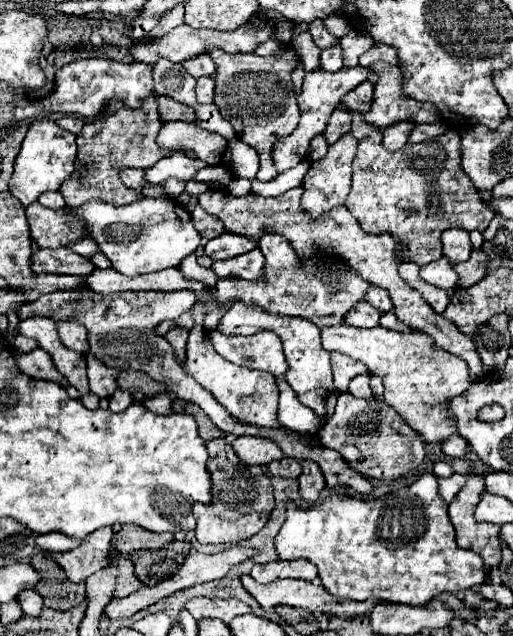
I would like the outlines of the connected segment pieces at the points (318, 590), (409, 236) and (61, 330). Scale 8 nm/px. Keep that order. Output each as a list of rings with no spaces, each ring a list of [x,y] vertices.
[[[240,575],[240,583],[242,587],[260,603],[262,609],[274,609],[276,605],[292,605],[292,607],[302,607],[308,609],[312,613],[326,613],[326,615],[342,615],[342,617],[360,617],[364,615],[372,605],[376,605],[378,601],[370,601],[370,603],[354,603],[352,599],[340,599],[330,595],[318,581],[302,581],[302,579],[278,579],[274,583],[268,585],[260,585],[256,583],[250,575]]]
[[[352,113],[352,135],[358,141],[358,153],[352,163],[354,169],[352,189],[344,205],[358,219],[360,227],[366,233],[370,235],[390,233],[398,241],[400,261],[426,265],[442,255],[442,245],[440,245],[442,225],[456,225],[456,227],[464,225],[464,231],[486,231],[494,213],[484,207],[486,203],[482,203],[482,197],[478,195],[476,187],[460,169],[460,137],[456,131],[448,131],[438,139],[430,139],[426,143],[416,143],[416,145],[406,143],[400,151],[392,153],[386,151],[386,147],[382,147],[380,141],[382,133],[376,127],[362,123],[360,117],[362,117],[360,113]]]
[[[66,321],[66,323],[56,323],[56,327],[62,345],[66,345],[72,351],[86,353],[86,329],[80,327],[80,323]]]

